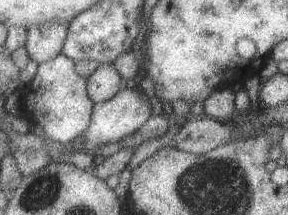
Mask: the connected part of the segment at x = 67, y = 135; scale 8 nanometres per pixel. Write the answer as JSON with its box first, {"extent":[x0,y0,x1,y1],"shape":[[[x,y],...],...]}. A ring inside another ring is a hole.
{"extent":[26,53,96,144],"shape":[[[64,53],[39,65],[36,78],[26,92],[30,92],[30,116],[36,120],[33,125],[42,126],[55,142],[68,144],[86,134],[93,123],[96,102],[89,93],[89,79],[78,72],[77,62]]]}

